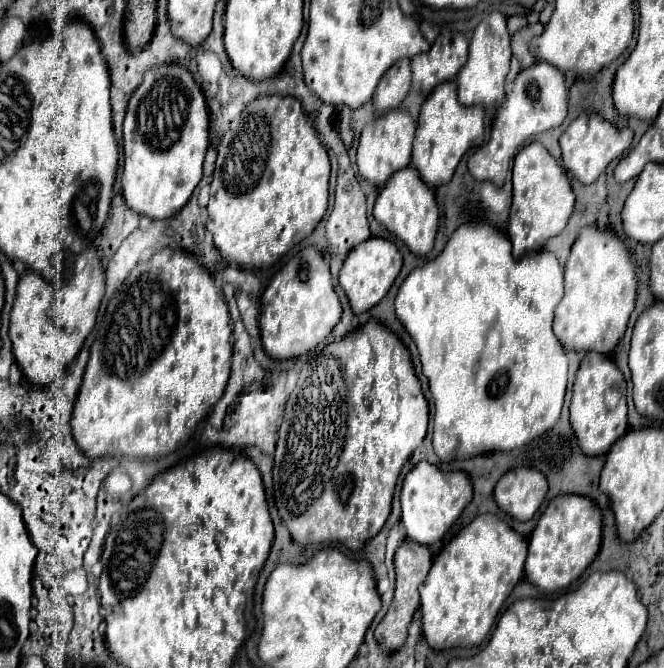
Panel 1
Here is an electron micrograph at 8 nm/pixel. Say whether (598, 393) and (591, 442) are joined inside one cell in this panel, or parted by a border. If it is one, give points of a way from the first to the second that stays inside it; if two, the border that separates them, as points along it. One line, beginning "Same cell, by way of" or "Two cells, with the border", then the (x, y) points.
Same cell, by way of (593, 425), (593, 432), (590, 439)

